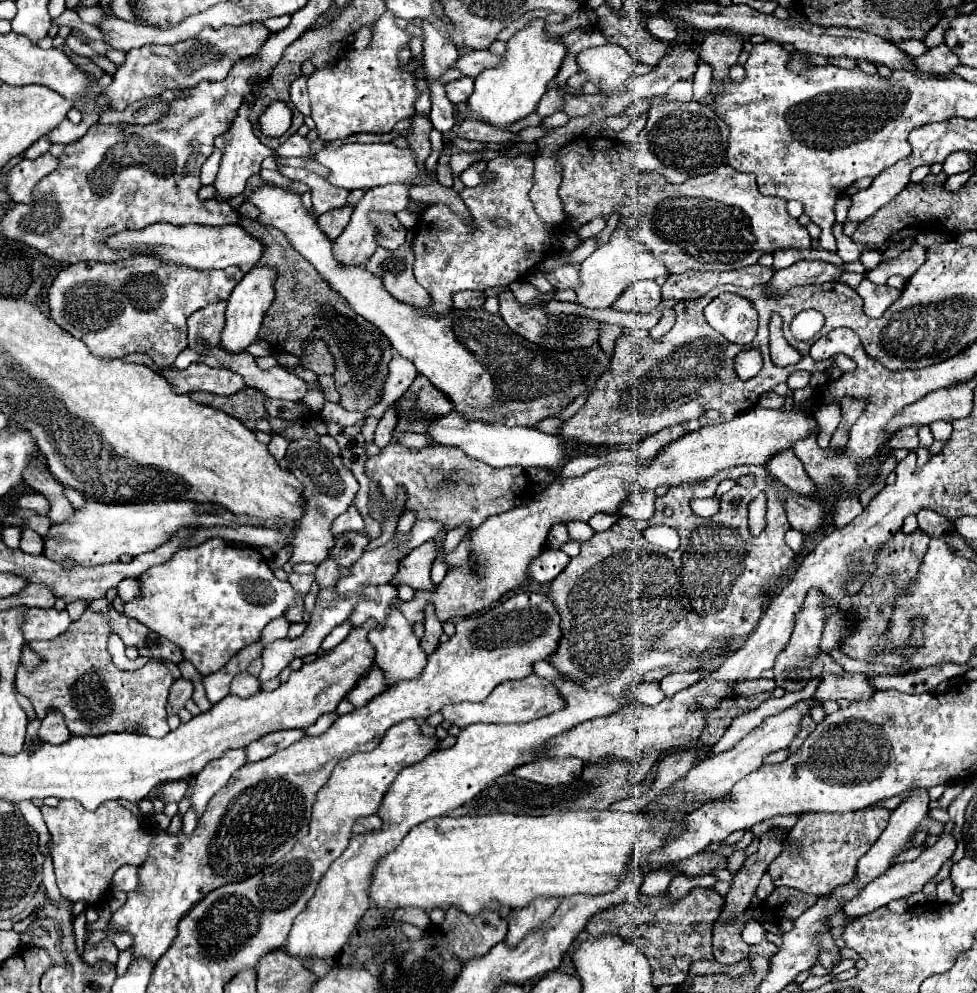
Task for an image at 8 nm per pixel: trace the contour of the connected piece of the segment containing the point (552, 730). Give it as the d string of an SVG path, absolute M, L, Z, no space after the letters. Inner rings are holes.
M736 467L732 471L718 471L712 475L712 479L704 479L700 483L682 483L678 487L672 487L666 495L656 497L655 513L648 521L634 520L630 517L620 517L608 531L594 533L594 537L586 543L582 543L580 555L572 557L568 567L550 583L548 597L556 603L560 615L562 615L562 639L558 651L552 655L550 663L558 667L558 671L566 677L576 679L578 683L570 681L556 681L556 687L560 695L566 699L566 709L552 713L548 717L520 723L520 725L470 725L464 727L458 735L458 741L450 749L436 751L428 755L428 759L404 767L398 777L394 779L394 785L386 791L380 809L376 815L382 819L382 827L376 831L366 831L352 835L348 849L330 865L326 875L322 877L316 893L308 901L306 909L294 919L292 931L288 935L288 953L292 957L320 957L328 959L334 957L342 945L348 941L350 933L354 931L360 917L370 907L370 883L372 883L372 869L376 869L376 863L386 857L390 851L398 847L398 843L404 839L404 835L418 823L434 819L434 817L446 817L460 805L476 799L480 791L496 781L500 775L510 773L512 769L528 763L536 747L546 743L548 739L596 717L606 717L616 713L620 707L628 703L626 695L630 691L630 685L642 675L644 671L652 671L652 667L674 663L680 657L686 655L700 655L708 643L724 637L746 637L756 627L762 607L764 607L764 589L776 589L776 583L780 575L784 575L786 567L790 565L790 547L784 543L784 533L790 529L790 523L784 515L784 505L780 503L780 497L776 489L766 483L766 469L764 467ZM736 475L754 475L756 485L754 487L732 487L726 495L720 497L720 511L708 519L698 517L690 509L690 501L694 497L716 497L716 487L722 479L736 481ZM760 493L766 493L768 507L766 507L766 519L768 525L762 531L762 535L752 537L748 529L748 503ZM734 497L740 497L740 505L732 507L730 501ZM656 523L662 523L666 527L674 527L680 535L680 547L676 551L662 551L658 547L652 547L642 531L648 527L654 527Z

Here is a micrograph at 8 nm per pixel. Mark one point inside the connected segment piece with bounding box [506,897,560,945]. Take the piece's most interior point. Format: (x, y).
(522, 920)

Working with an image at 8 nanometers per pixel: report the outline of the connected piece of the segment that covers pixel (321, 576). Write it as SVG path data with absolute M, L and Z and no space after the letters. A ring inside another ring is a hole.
M326 559L324 563L320 563L314 575L316 575L316 583L320 585L320 589L326 589L326 587L334 587L334 585L336 585L336 581L340 579L340 573L338 573L338 565L336 565L332 559Z

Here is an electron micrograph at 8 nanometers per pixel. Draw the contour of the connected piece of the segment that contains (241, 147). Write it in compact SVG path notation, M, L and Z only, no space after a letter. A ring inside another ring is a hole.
M244 103L238 111L238 117L234 119L232 127L224 133L224 155L222 155L222 161L220 161L220 171L216 175L216 181L214 181L214 189L216 189L216 199L218 201L228 201L230 197L236 197L244 191L246 187L246 181L260 173L260 163L266 159L266 157L278 157L276 151L272 151L270 147L262 145L260 139L252 133L252 123L248 119L248 103Z

